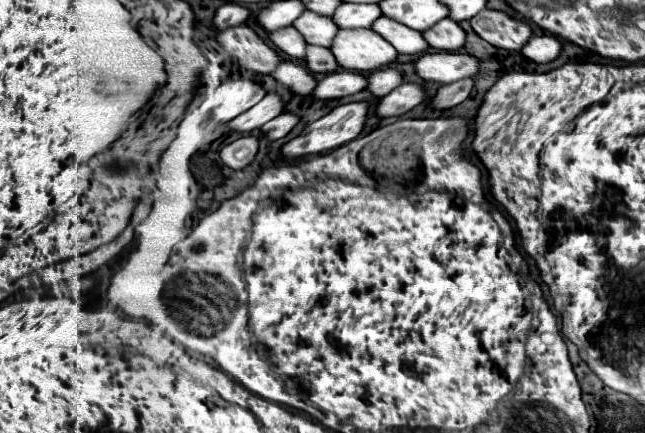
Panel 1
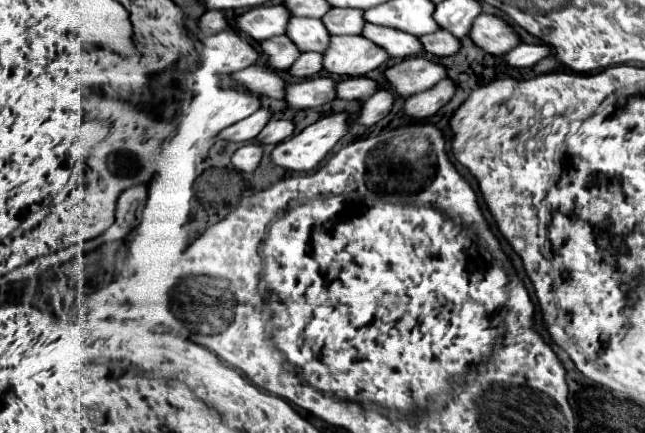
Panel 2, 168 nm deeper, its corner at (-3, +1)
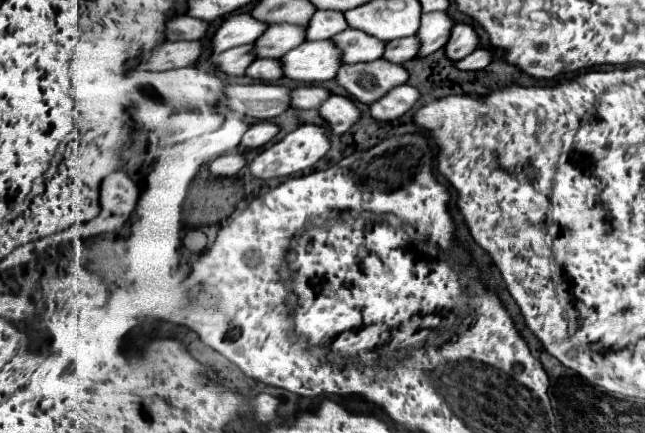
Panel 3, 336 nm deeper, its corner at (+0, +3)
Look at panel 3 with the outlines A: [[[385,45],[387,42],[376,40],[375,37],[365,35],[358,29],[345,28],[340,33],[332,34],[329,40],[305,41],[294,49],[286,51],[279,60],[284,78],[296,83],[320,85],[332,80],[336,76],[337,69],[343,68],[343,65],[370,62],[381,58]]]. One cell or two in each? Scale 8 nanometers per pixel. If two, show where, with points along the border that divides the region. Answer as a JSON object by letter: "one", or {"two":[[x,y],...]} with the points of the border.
{"A":{"two":[[329,40],[340,54],[339,60],[343,64]]}}

